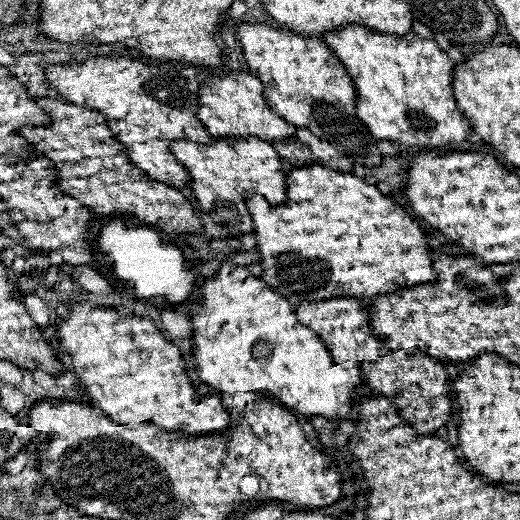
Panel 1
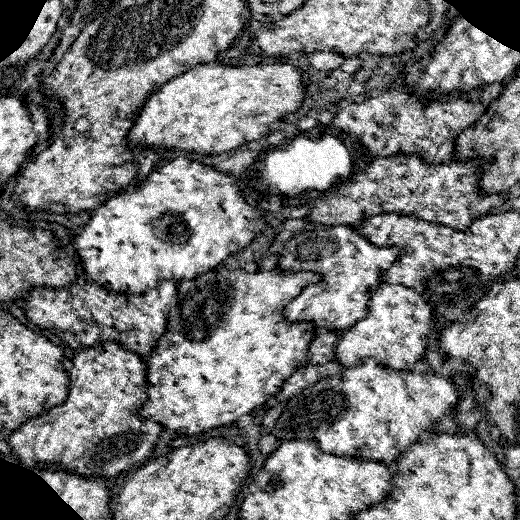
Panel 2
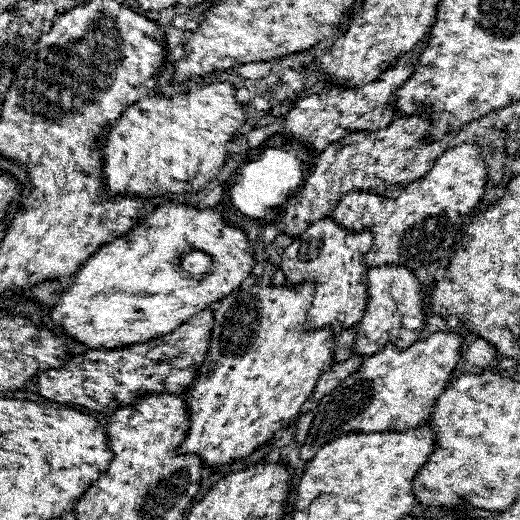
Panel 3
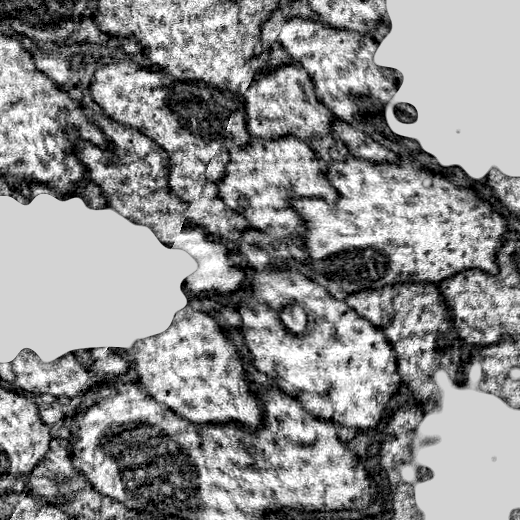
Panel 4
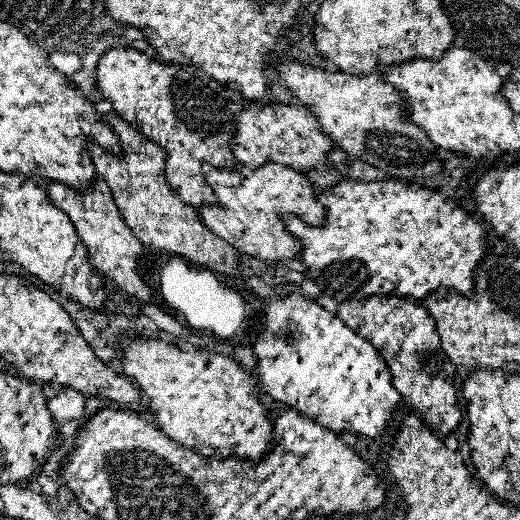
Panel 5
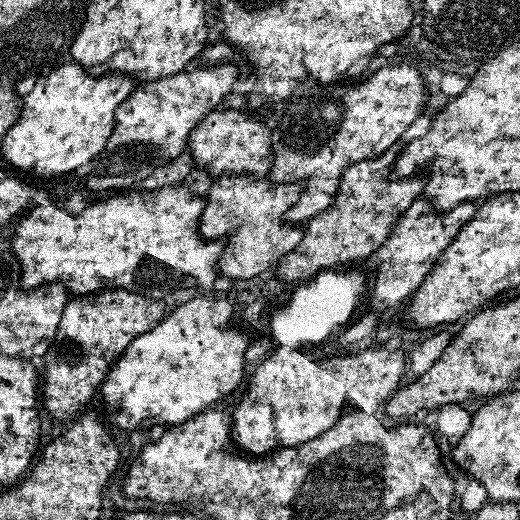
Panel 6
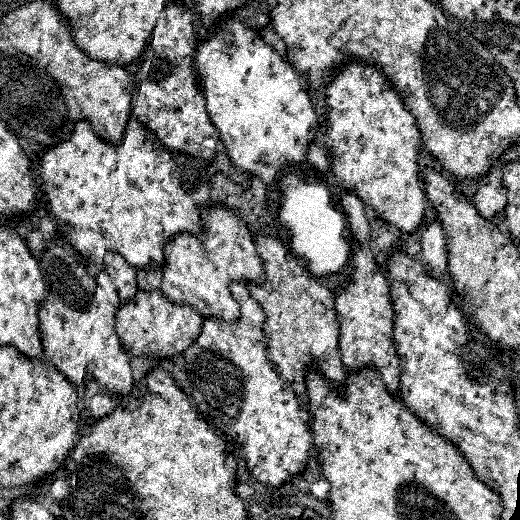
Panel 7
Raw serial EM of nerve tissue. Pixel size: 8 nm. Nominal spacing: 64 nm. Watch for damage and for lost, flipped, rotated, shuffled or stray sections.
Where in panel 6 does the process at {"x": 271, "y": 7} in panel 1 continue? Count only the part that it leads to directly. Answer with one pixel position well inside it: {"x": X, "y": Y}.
{"x": 146, "y": 19}

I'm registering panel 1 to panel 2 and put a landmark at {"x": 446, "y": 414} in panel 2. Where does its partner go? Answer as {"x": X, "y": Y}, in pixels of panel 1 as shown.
{"x": 270, "y": 31}

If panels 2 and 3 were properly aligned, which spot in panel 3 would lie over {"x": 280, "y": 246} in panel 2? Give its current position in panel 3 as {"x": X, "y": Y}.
{"x": 284, "y": 254}

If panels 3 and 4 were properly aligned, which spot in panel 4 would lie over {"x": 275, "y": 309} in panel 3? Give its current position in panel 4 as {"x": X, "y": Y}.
{"x": 319, "y": 234}

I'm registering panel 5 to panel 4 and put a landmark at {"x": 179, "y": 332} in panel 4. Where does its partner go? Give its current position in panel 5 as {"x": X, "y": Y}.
{"x": 190, "y": 370}

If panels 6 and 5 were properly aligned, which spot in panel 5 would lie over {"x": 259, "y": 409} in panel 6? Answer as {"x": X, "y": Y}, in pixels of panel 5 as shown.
{"x": 252, "y": 421}

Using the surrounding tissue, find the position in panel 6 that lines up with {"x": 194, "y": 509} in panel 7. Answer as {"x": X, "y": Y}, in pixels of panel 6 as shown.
{"x": 345, "y": 9}

